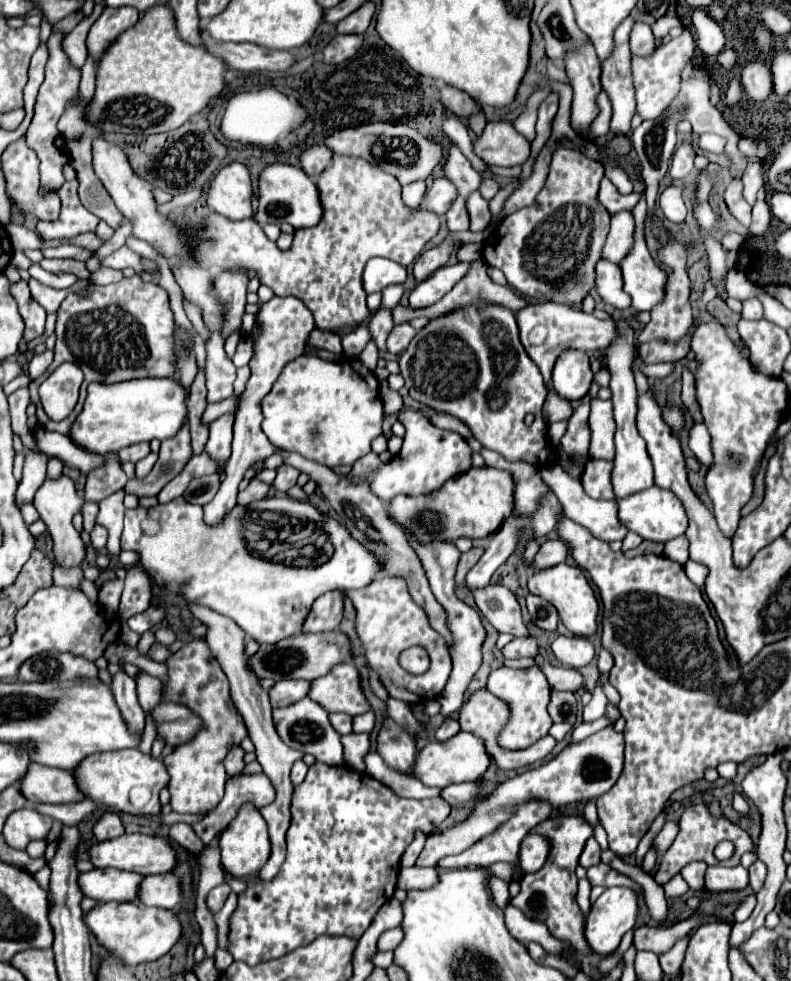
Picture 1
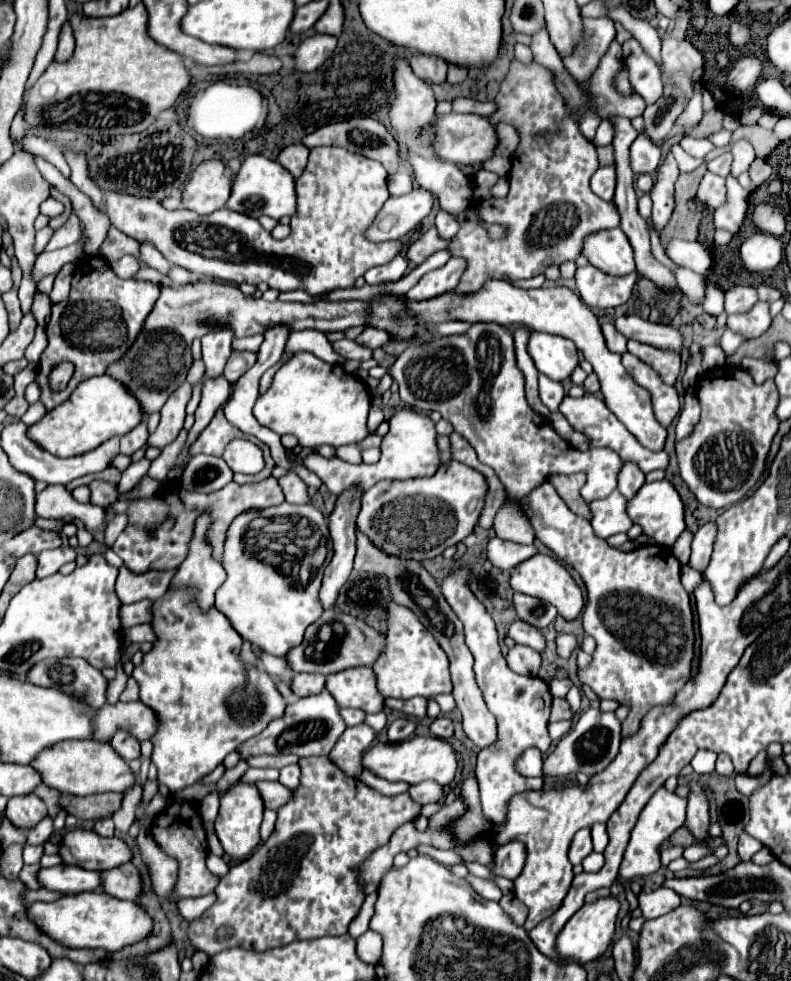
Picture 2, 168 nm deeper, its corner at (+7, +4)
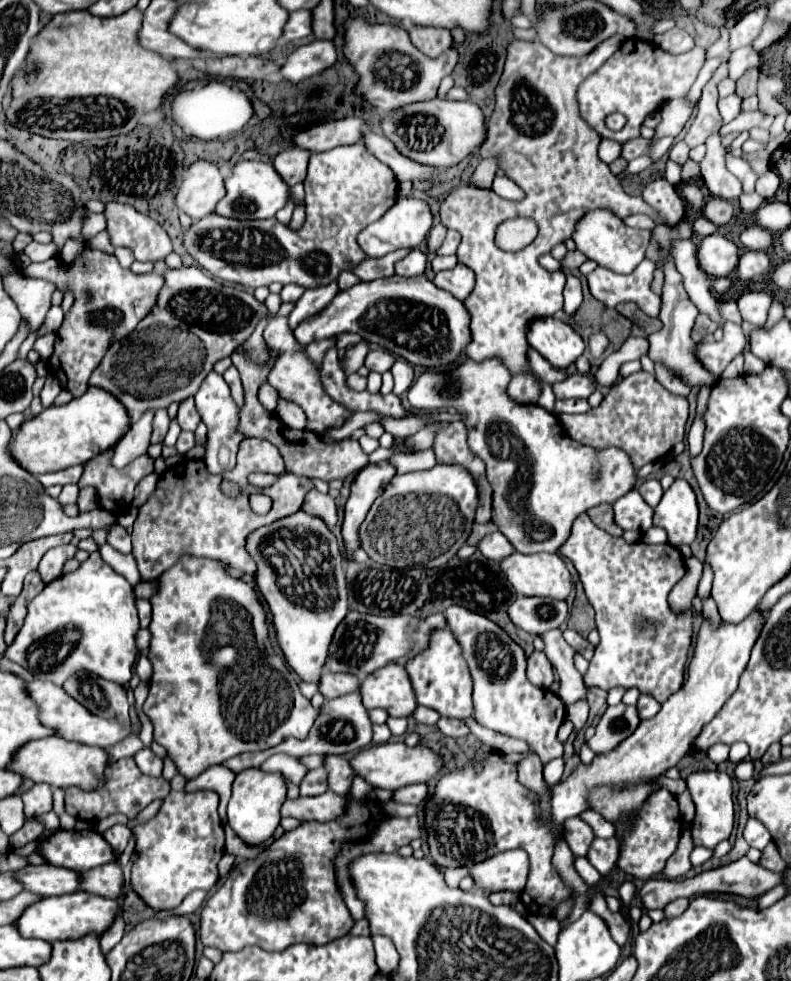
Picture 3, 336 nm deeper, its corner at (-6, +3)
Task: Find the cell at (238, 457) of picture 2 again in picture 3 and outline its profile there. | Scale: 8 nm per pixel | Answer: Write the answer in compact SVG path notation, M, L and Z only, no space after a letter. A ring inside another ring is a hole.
M247 438L237 454L237 466L231 472L225 472L223 476L211 474L203 460L189 460L185 458L173 468L167 468L159 482L155 492L147 498L147 502L139 508L139 516L133 524L133 556L137 560L139 572L143 580L155 580L159 574L163 574L167 568L171 568L179 556L183 554L195 554L205 558L215 558L227 562L231 568L239 568L247 574L257 572L255 560L247 554L245 542L247 536L267 524L273 524L285 516L295 514L307 492L311 492L315 486L309 478L291 474L285 468L285 462L279 454L279 450L259 438ZM251 472L263 472L263 474L277 474L277 480L267 488L257 488L249 484L247 476ZM221 480L233 480L241 486L239 498L227 498L221 494ZM253 492L267 494L273 500L273 506L267 514L259 516L249 506L249 496Z

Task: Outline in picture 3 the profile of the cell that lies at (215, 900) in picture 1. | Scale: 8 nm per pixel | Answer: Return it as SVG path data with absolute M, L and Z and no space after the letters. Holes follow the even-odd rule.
M199 790L199 792L169 792L167 798L163 798L163 804L159 812L145 820L143 824L133 826L133 836L135 836L135 862L131 866L131 878L129 886L133 892L153 910L167 910L175 908L181 904L181 900L193 892L193 890L205 890L209 892L217 880L217 862L223 856L223 844L225 844L225 834L221 828L221 820L217 814L217 804L219 796L211 790Z

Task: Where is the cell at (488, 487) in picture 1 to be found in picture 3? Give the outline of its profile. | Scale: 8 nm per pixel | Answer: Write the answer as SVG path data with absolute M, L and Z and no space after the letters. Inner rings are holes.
M433 466L425 472L397 474L383 490L383 494L373 502L367 512L367 518L359 526L359 542L361 548L369 554L375 564L387 564L391 568L439 568L449 558L457 554L457 550L467 542L471 524L475 520L477 506L477 488L461 466Z

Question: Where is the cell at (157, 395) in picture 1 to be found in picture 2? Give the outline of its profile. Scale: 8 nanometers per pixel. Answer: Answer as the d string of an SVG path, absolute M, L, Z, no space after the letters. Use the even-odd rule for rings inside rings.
M110 375L90 377L82 381L70 399L58 409L46 413L36 425L28 427L30 439L58 457L74 457L96 449L112 437L122 437L138 427L148 417L142 413L140 401L126 389L126 385Z

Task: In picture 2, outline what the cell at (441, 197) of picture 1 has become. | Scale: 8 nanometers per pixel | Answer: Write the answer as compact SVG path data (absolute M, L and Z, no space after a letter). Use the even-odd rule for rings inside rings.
M414 187L402 197L390 197L374 219L374 225L366 231L368 237L372 241L400 239L432 211L434 197L432 191L422 187Z

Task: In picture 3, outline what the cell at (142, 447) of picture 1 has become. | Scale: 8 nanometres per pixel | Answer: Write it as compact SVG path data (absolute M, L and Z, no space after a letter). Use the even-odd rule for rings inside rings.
M157 410L157 412L155 412L155 420L153 420L153 436L151 436L151 442L153 442L153 444L163 442L167 430L169 430L167 410Z

